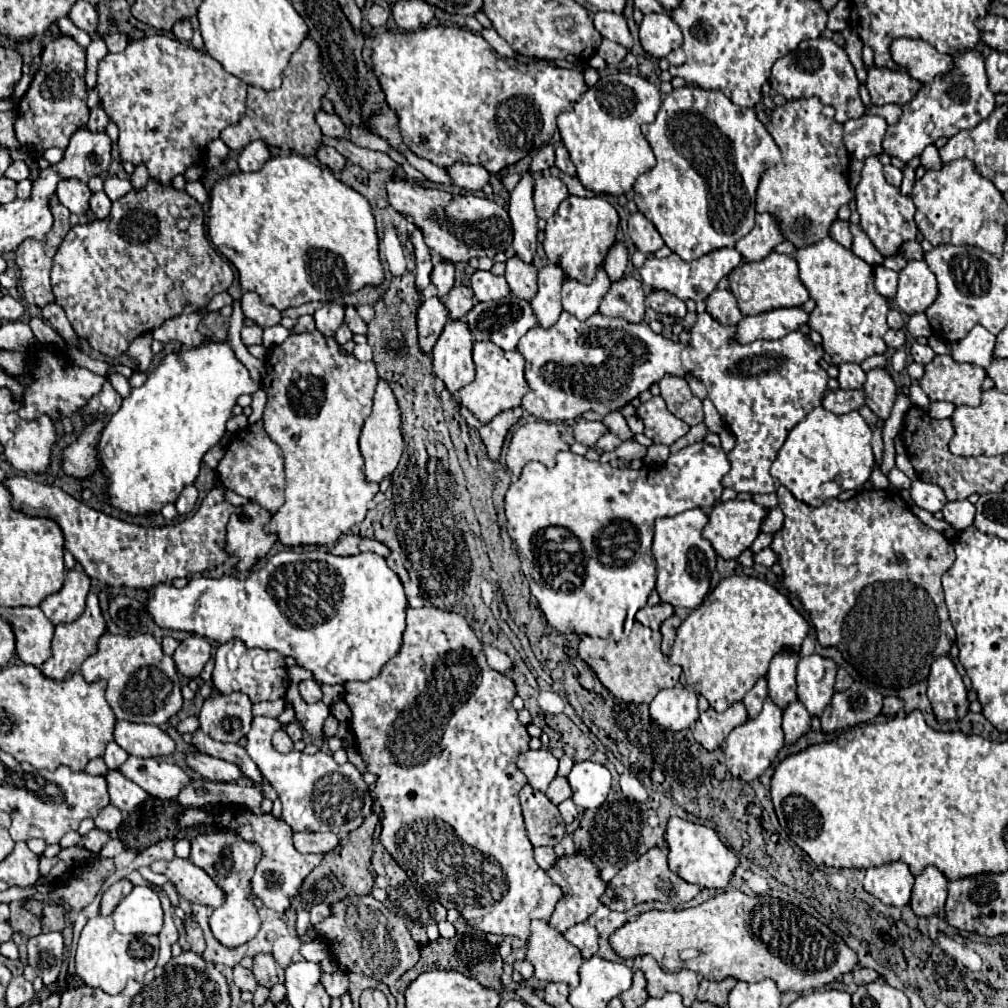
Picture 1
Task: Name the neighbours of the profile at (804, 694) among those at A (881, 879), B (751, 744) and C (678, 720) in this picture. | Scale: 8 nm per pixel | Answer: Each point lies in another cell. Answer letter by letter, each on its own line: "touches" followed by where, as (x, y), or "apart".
A: apart
B: apart
C: apart

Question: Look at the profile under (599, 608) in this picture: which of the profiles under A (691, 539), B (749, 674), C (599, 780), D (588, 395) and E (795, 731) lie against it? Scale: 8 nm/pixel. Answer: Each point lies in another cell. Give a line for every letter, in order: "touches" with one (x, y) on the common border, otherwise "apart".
A: touches (653, 535)
B: apart
C: apart
D: touches (726, 472)
E: apart

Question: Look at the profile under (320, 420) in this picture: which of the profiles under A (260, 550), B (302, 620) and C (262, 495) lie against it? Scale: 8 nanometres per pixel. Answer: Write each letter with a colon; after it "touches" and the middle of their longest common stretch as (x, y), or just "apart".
A: touches (270, 532)
B: touches (302, 547)
C: touches (283, 464)

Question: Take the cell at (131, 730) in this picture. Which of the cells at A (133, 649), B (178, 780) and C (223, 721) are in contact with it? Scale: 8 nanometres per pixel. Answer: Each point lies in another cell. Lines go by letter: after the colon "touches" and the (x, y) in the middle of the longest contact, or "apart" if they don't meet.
A: touches (140, 722)
B: touches (146, 757)
C: apart

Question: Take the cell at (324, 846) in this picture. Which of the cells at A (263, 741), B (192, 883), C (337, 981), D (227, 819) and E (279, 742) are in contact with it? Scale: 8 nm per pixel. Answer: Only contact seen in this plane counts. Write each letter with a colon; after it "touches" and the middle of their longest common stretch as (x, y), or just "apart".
A: touches (319, 832)
B: apart
C: apart
D: touches (301, 851)
E: apart

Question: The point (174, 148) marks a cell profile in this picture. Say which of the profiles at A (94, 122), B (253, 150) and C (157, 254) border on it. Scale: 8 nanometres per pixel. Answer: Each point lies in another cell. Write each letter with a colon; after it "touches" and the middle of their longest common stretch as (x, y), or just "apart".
A: touches (105, 112)
B: apart
C: touches (159, 183)

